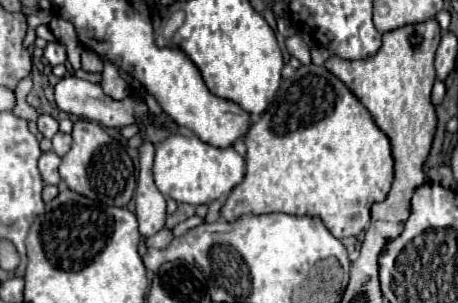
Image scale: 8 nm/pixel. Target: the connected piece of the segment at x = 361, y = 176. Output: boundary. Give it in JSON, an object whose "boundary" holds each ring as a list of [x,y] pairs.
{"boundary":[[[301,66],[299,70],[295,70],[295,74],[287,80],[283,80],[279,94],[275,98],[275,104],[271,104],[267,108],[265,114],[261,114],[261,118],[249,128],[249,132],[245,134],[245,144],[247,144],[247,154],[245,154],[245,162],[247,162],[247,170],[245,170],[245,178],[241,184],[237,184],[237,188],[233,188],[231,196],[225,200],[223,208],[221,208],[221,216],[225,220],[235,220],[241,214],[269,214],[269,212],[285,212],[285,214],[297,214],[297,216],[319,216],[325,226],[329,228],[329,232],[335,238],[347,238],[347,236],[357,236],[359,232],[365,230],[365,226],[369,224],[369,210],[375,202],[385,200],[391,182],[393,182],[393,156],[391,156],[391,144],[387,134],[375,124],[373,116],[369,114],[369,110],[359,102],[359,98],[337,78],[333,76],[325,66]]]}

